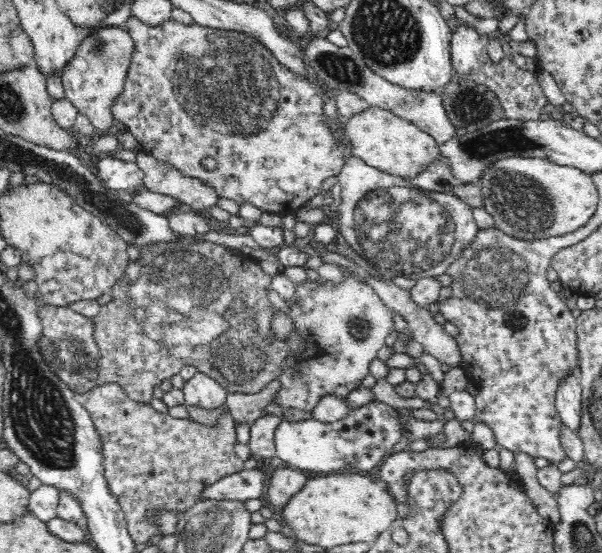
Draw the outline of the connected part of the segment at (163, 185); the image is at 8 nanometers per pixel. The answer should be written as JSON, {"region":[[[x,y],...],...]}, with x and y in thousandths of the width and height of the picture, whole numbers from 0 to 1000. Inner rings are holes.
{"region":[[[233,273],[224,291],[239,311],[238,338],[248,345],[297,360],[306,378],[332,387],[342,387],[350,374],[360,374],[365,353],[341,327],[309,320],[287,297],[271,295]]]}

